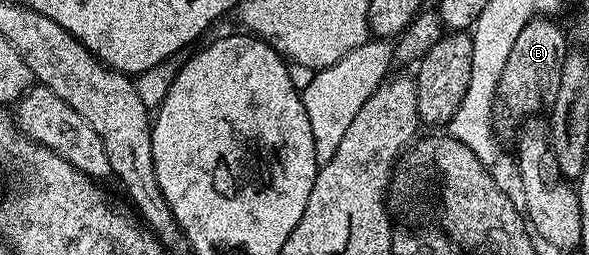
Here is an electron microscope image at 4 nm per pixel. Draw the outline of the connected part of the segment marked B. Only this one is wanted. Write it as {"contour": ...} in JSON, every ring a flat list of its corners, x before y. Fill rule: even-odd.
{"contour":[[550,16,535,17,526,23,514,40,513,51,506,60,505,71,501,74,496,91,497,113,500,118,503,116,511,121,526,122,539,115,543,108,546,110,551,107,557,99,562,63,569,52,569,45,566,35,554,23]]}

